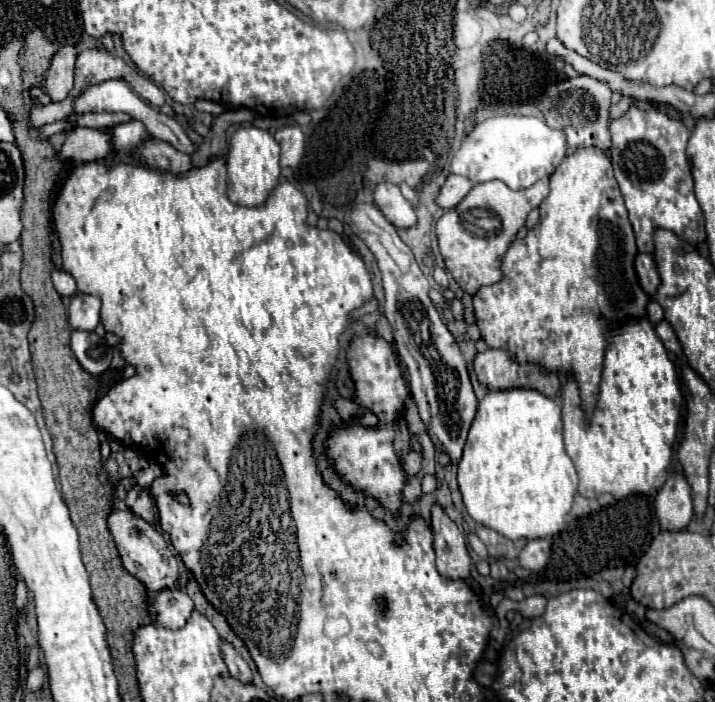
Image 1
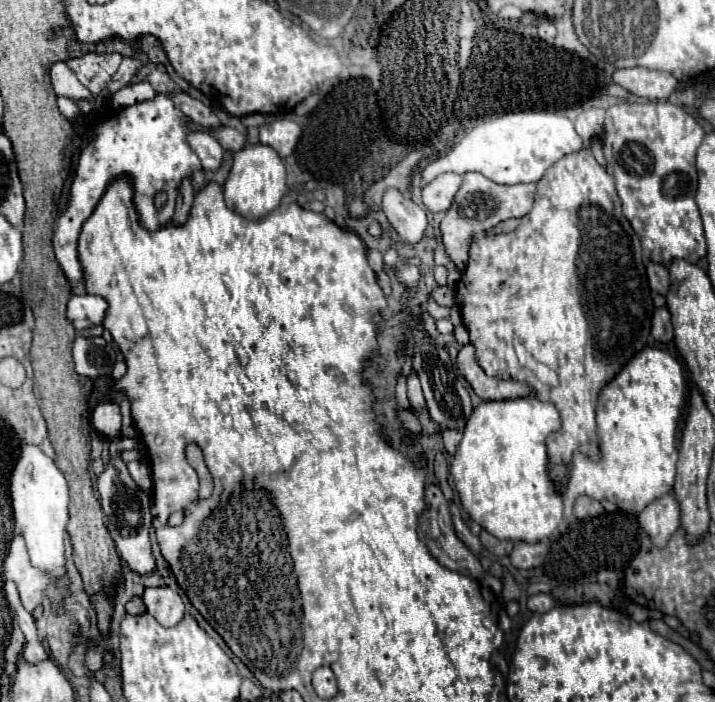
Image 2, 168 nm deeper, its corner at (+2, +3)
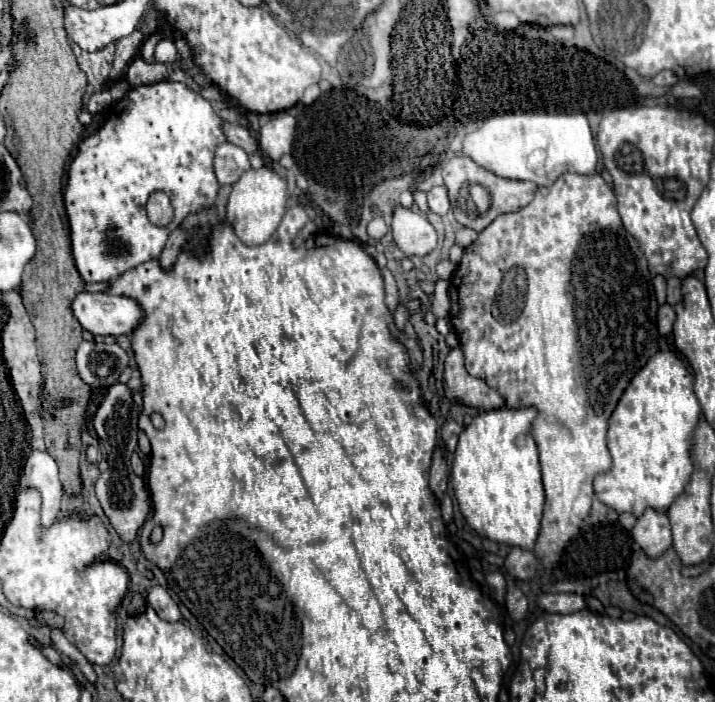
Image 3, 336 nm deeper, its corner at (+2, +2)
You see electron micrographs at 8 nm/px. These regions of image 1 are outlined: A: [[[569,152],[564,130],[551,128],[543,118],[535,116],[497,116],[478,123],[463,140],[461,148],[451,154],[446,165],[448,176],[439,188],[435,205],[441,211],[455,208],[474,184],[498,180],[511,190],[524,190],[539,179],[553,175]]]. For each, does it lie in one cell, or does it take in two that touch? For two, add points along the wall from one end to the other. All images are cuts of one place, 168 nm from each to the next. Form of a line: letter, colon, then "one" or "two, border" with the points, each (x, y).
A: two, border (448, 173), (463, 175), (474, 183)

